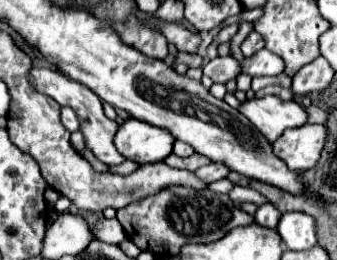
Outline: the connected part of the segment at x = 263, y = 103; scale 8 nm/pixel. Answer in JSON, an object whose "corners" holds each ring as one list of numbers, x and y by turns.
{"corners":[[279,96,245,100,239,112,243,112,269,142,275,142,287,128,297,128,307,122,307,112,301,104,295,100,285,102]]}

